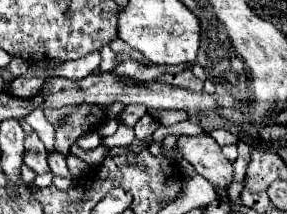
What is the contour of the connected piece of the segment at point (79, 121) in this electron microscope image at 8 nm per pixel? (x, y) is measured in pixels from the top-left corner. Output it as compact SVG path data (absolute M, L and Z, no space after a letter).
M76 105L64 109L44 109L46 119L54 125L54 147L62 155L68 155L70 145L90 131L98 131L98 127L108 119L106 105Z

